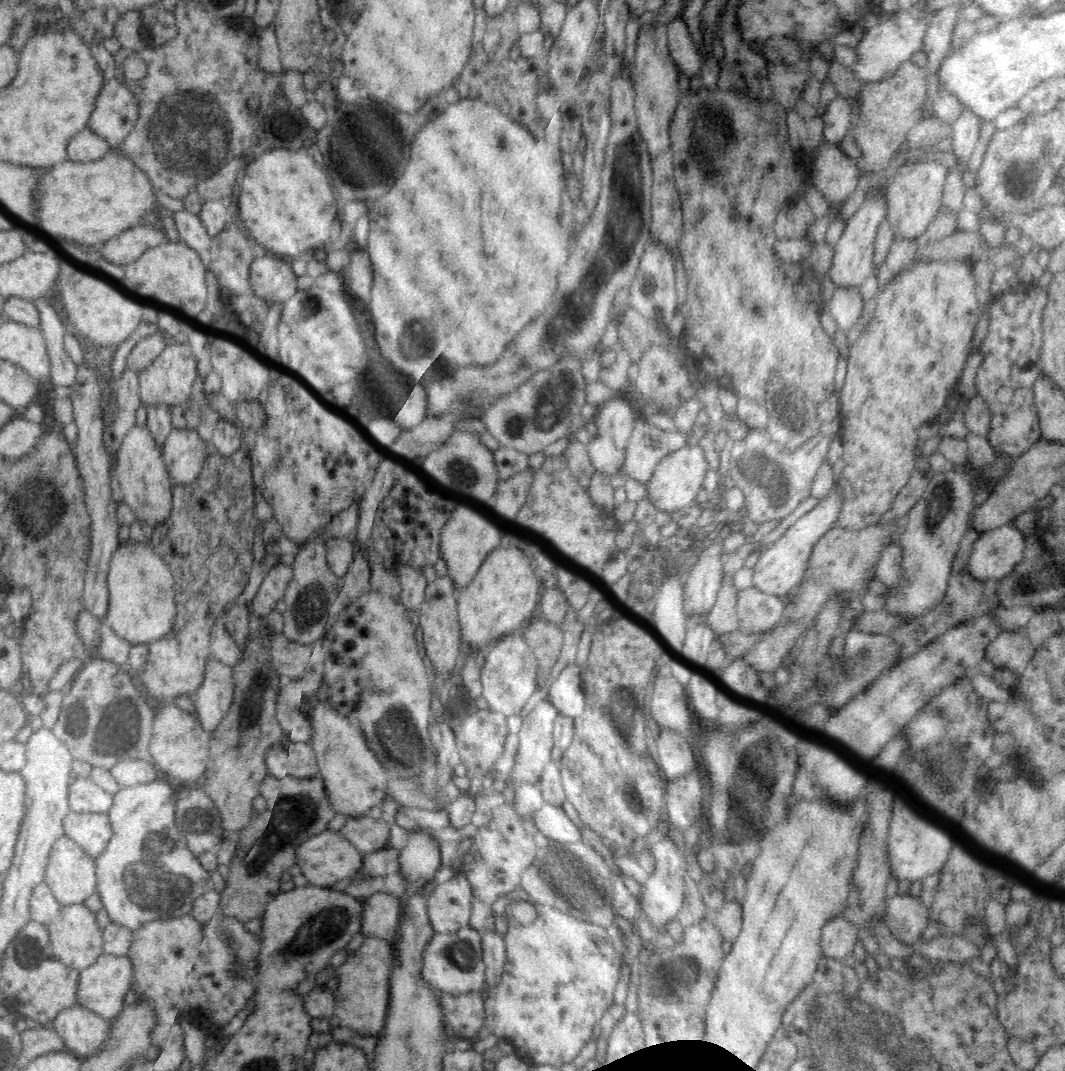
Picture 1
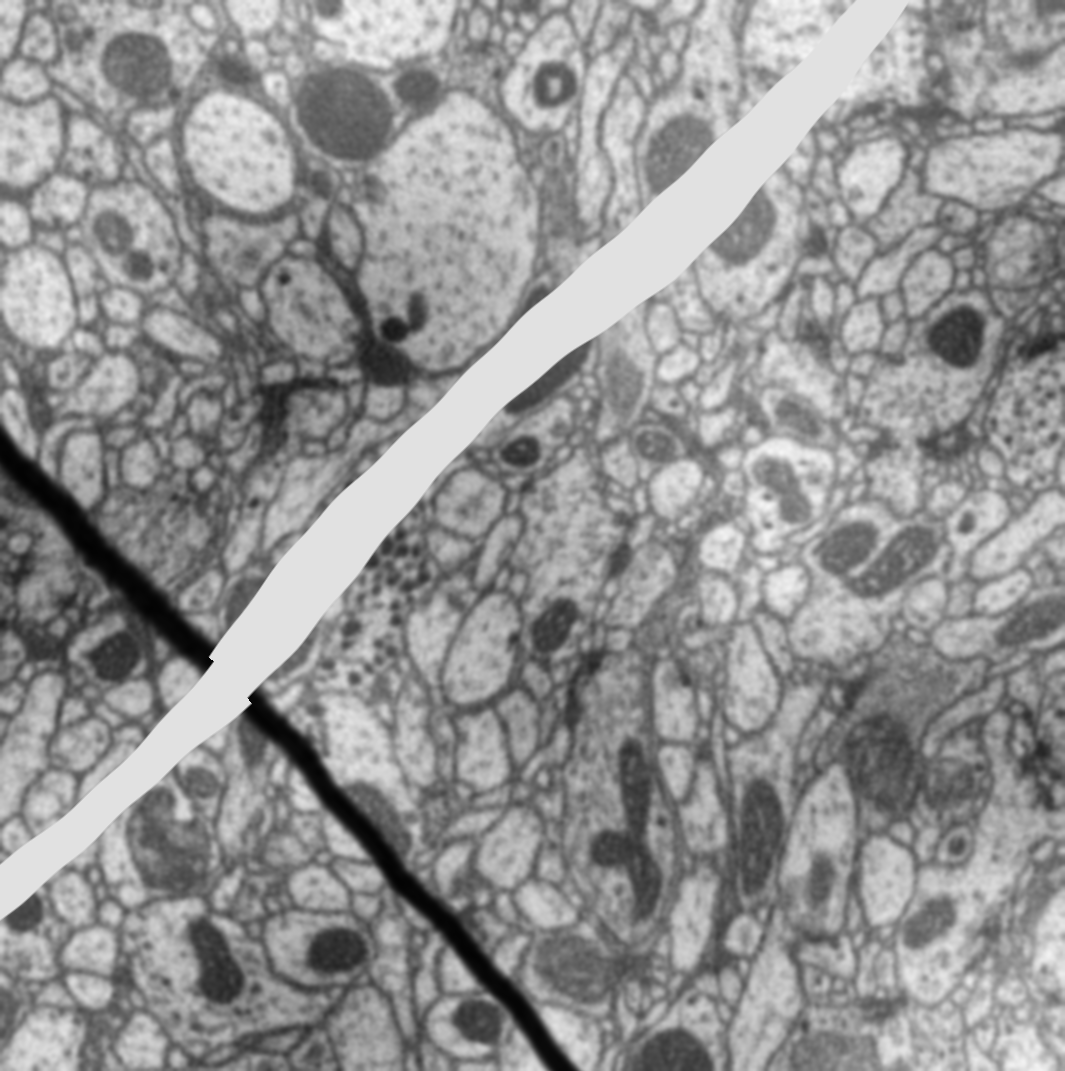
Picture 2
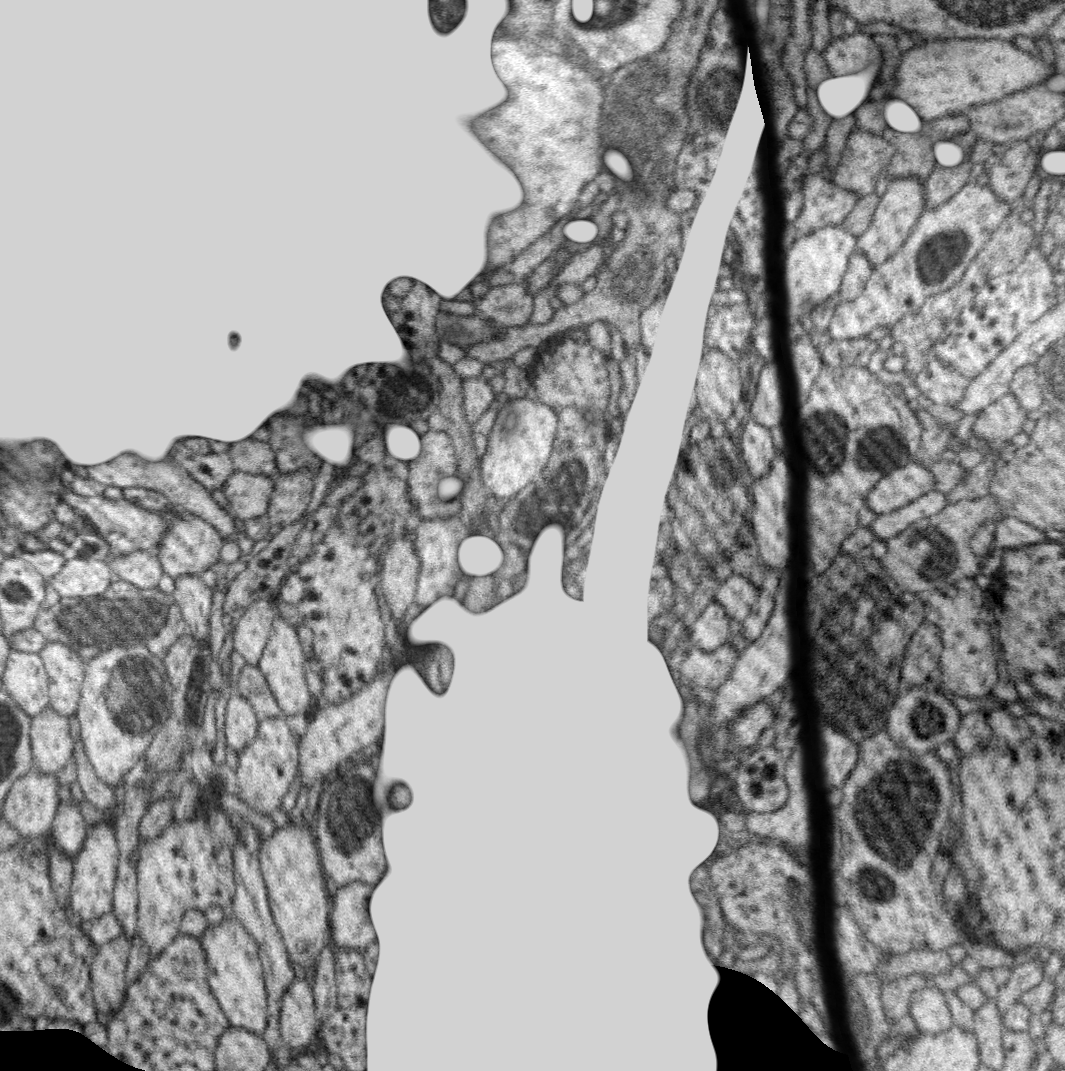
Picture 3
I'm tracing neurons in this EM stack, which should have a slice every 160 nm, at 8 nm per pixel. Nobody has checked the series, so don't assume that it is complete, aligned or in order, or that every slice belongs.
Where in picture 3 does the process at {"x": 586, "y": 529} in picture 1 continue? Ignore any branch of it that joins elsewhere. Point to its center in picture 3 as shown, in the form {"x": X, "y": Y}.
{"x": 570, "y": 375}

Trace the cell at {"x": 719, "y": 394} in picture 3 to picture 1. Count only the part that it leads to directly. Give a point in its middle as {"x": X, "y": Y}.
{"x": 679, "y": 479}

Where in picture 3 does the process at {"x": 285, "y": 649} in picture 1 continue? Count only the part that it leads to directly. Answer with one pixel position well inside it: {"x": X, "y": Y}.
{"x": 254, "y": 457}

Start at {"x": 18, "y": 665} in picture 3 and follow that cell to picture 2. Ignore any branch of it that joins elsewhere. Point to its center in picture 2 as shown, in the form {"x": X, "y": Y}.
{"x": 13, "y": 837}

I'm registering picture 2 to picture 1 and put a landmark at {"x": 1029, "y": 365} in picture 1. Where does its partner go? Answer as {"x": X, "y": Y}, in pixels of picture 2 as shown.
{"x": 1058, "y": 413}

